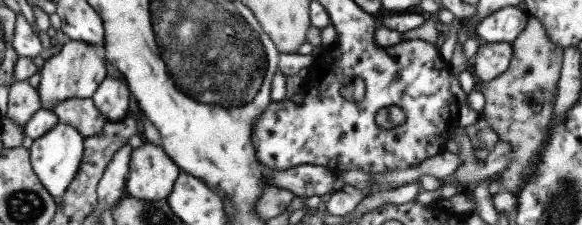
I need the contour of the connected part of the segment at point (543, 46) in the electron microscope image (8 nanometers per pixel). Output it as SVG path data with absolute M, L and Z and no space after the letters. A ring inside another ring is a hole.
M535 17L527 19L521 33L510 44L513 55L507 69L494 80L478 83L477 90L485 101L479 112L481 125L489 126L497 134L499 142L507 142L511 146L511 161L498 177L501 189L513 194L519 193L521 174L547 134L553 113L551 104L557 94L562 50L547 39L543 25Z

